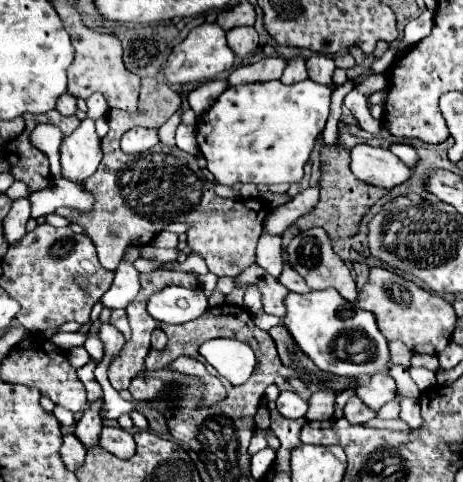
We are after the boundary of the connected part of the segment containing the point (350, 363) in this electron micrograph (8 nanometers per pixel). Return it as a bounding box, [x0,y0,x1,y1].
[282,288,388,376]

